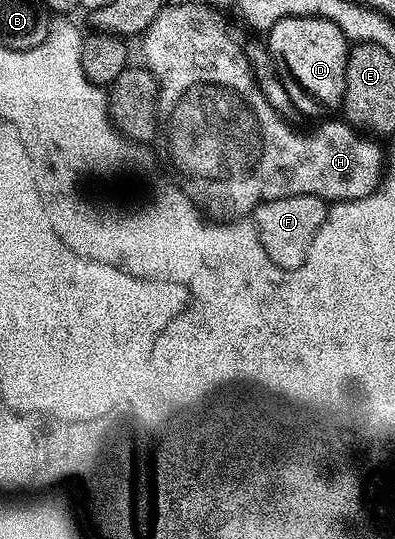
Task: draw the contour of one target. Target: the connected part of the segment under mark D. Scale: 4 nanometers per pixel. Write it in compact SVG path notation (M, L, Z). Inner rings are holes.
M318 16L283 18L269 29L267 47L279 70L279 78L293 95L295 106L302 117L325 118L333 114L328 112L333 112L336 108L338 111L342 107L345 98L345 71L351 47L344 28Z

